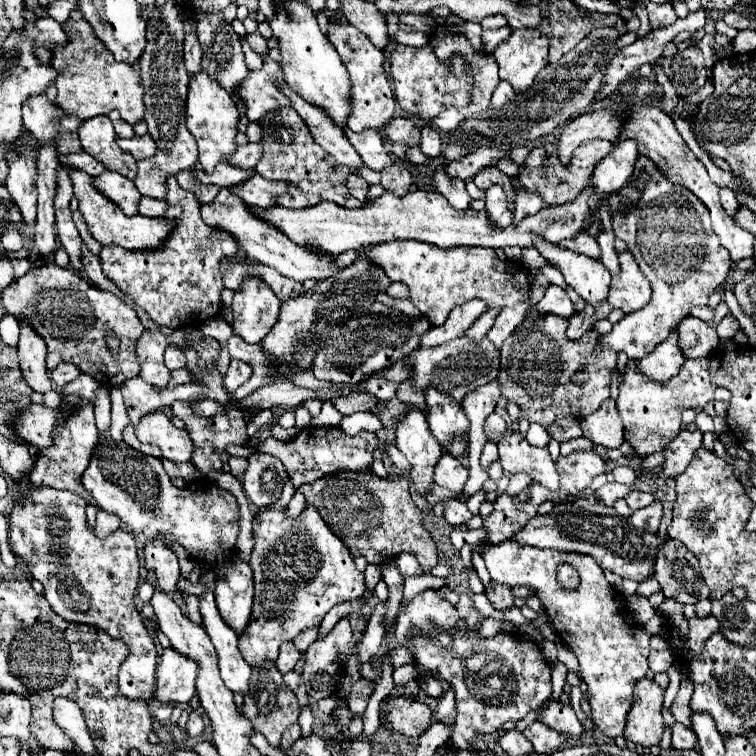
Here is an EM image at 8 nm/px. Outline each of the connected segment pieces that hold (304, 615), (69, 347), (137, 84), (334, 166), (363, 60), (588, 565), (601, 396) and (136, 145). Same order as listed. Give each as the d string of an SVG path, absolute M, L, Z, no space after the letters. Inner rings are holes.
M309 504L297 520L287 518L285 512L273 510L257 516L253 520L253 538L255 548L249 564L255 578L255 602L249 628L245 630L245 636L239 636L239 650L249 666L261 666L263 662L275 662L281 644L291 642L297 634L301 634L307 628L315 628L333 606L361 598L367 586L363 572L355 568L349 548L341 544L341 540L329 530L329 526L321 520L317 510Z
M41 266L37 272L27 272L25 276L15 278L3 290L3 306L5 312L15 318L25 312L25 316L33 320L33 328L37 328L47 342L49 370L61 362L73 362L99 384L113 384L111 388L137 376L139 362L135 344L144 331L139 316L117 296L93 286L83 274L73 272L71 268ZM111 332L119 342L115 352L109 348Z
M77 8L71 12L69 20L63 26L65 32L69 32L69 44L53 52L53 62L57 64L57 68L61 68L61 76L57 78L57 104L67 114L75 114L81 120L119 110L121 118L129 124L141 122L145 116L145 90L141 86L139 60L135 60L133 64L117 62L113 54L105 48L105 44L97 40L91 24L83 18L83 12Z
M293 108L277 112L277 116L265 116L261 124L265 134L261 138L263 158L257 162L257 172L267 180L285 180L289 184L289 190L277 198L277 204L285 208L311 208L313 204L331 200L345 208L365 206L365 202L353 198L345 188L345 178L351 174L349 168L341 168L341 164L313 140L309 128L305 128L305 122Z
M329 28L329 40L337 48L343 64L349 70L351 84L353 84L353 112L349 114L349 130L363 132L363 130L377 130L383 132L385 126L395 116L395 96L389 86L389 78L383 72L383 52L357 28Z
M515 540L479 548L479 552L495 582L533 588L533 594L545 606L551 624L579 660L581 676L589 686L591 720L609 738L623 736L627 712L633 704L633 688L647 672L647 656L651 652L649 634L625 612L625 604L617 590L609 586L597 562L591 556L537 550L533 546L521 546ZM559 562L573 564L579 572L581 584L577 590L563 590L557 584L555 568Z
M549 314L537 322L523 322L503 344L501 348L501 366L499 366L499 384L501 394L507 400L513 400L521 414L521 420L537 422L543 428L549 428L561 416L585 418L589 412L595 412L605 398L609 398L609 384L617 368L617 354L611 348L597 348L599 334L587 332L581 340L565 340L565 318Z
M145 134L145 136L135 136L135 138L131 138L131 140L121 140L121 138L119 138L117 144L119 144L123 150L131 152L135 160L151 158L151 156L155 156L155 152L157 152L157 144L155 144L155 140L153 140L149 134Z

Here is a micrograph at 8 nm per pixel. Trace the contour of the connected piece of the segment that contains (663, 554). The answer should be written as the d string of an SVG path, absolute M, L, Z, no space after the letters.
M667 540L663 544L655 560L655 578L667 598L675 598L683 604L697 604L709 598L699 562L683 542Z

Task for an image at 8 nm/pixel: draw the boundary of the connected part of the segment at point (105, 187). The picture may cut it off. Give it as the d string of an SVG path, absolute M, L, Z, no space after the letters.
M105 170L101 176L95 176L97 180L97 188L101 188L101 192L105 192L105 196L109 196L111 200L115 200L115 204L119 204L119 208L127 214L139 214L139 200L141 194L137 192L135 184L111 170Z

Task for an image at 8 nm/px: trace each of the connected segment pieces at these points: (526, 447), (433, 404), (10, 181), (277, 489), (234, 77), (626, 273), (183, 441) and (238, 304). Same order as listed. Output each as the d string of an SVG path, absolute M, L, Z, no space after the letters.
M507 430L499 440L499 464L505 476L513 476L525 472L531 482L545 486L547 490L559 490L559 474L555 470L555 462L551 460L549 450L527 444L525 436L519 432Z
M429 388L425 398L431 408L431 412L427 416L429 428L435 436L435 440L445 450L451 448L453 434L463 434L465 440L469 440L469 420L465 420L465 414L461 412L459 402L449 400L449 396L441 396L441 392L437 392L435 388Z
M17 154L9 156L9 176L5 180L5 188L11 192L13 202L19 206L25 224L35 224L37 210L37 188L35 188L37 172L33 154Z
M257 450L249 454L249 466L243 476L243 488L257 508L279 500L285 482L287 472L281 460Z
M205 12L205 14L197 14L197 36L199 36L199 42L201 42L201 48L203 48L203 60L201 60L201 68L221 84L221 88L225 88L231 98L235 100L237 108L239 108L239 114L245 114L245 104L243 100L235 94L235 88L247 78L249 74L249 68L245 64L245 56L243 56L243 48L241 48L241 42L239 42L239 36L235 34L235 30L231 26L225 26L223 22L223 14L211 14L211 12Z
M619 252L621 262L621 278L613 280L613 288L609 290L609 304L613 308L623 310L625 314L641 310L651 298L651 284L647 276L639 270L631 252Z
M163 412L143 416L135 426L137 438L145 444L159 446L163 460L189 462L193 456L193 442L187 430L179 430Z
M247 274L241 282L241 288L235 290L231 308L235 314L233 332L247 344L257 344L277 322L281 300L259 276Z

